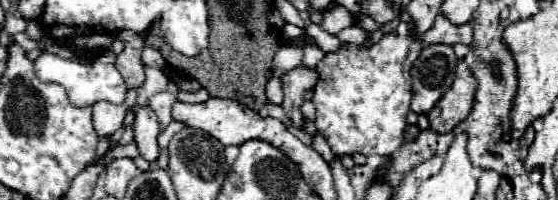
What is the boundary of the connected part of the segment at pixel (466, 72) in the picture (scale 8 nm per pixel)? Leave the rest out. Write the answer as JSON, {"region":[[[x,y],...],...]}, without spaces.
{"region":[[[464,60],[458,62],[456,66],[456,78],[450,90],[440,98],[438,106],[428,112],[430,128],[438,134],[450,132],[458,122],[462,122],[474,104],[474,94],[476,94],[476,78],[472,76],[472,70]]]}

